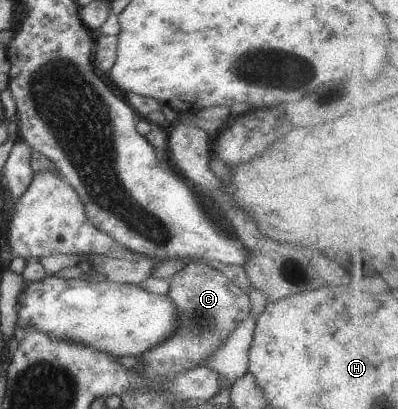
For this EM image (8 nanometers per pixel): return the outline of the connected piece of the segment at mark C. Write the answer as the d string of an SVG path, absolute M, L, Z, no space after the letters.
M193 260L187 261L186 266L172 276L168 298L176 304L176 332L168 336L168 340L140 354L140 363L134 372L138 370L138 374L148 378L176 376L180 372L202 367L202 362L221 348L230 332L248 318L252 308L246 290L234 285L219 270Z

